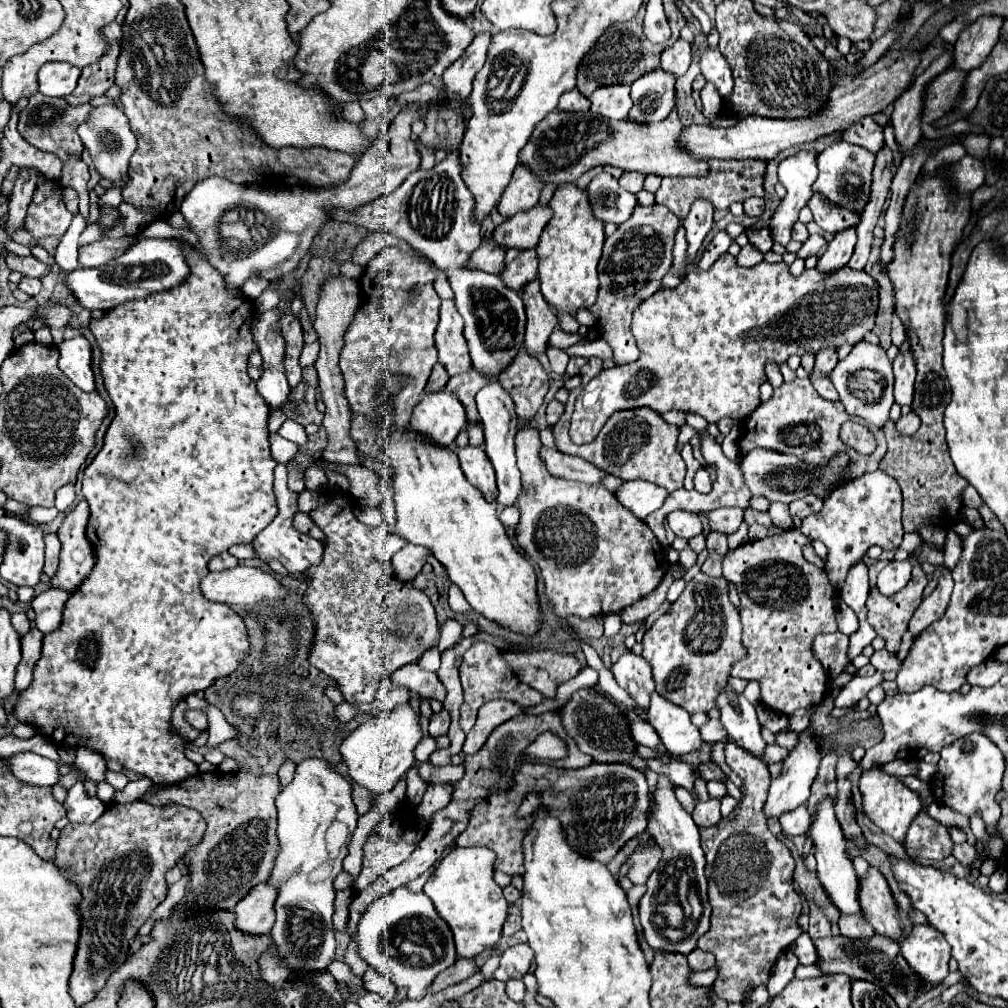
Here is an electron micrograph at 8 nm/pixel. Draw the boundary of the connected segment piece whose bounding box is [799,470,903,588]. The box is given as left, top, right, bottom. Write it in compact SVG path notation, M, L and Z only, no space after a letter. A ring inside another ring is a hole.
M875 470L859 476L841 488L837 488L827 500L821 512L807 516L801 522L801 532L809 538L821 540L829 548L829 562L825 564L825 574L835 588L845 584L847 570L851 564L859 562L869 546L879 544L883 550L895 550L901 544L901 506L903 494L899 482L889 474Z

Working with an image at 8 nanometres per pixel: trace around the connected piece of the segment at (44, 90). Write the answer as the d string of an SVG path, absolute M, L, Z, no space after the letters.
M49 62L39 70L39 92L45 96L69 96L77 88L81 70L65 62Z

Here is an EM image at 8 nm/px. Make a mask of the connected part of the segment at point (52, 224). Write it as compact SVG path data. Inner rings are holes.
M57 182L37 186L37 192L29 206L29 216L25 218L25 228L37 238L61 238L67 232L71 220L73 214L61 202L61 186Z

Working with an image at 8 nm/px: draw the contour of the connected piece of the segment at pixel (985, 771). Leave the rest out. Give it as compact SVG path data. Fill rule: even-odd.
M965 736L941 750L941 760L937 766L937 774L933 776L933 780L929 780L937 802L967 818L979 814L985 826L995 826L1001 818L1001 806L995 796L1001 792L1005 772L1005 760L1001 756L1001 750L987 736Z

